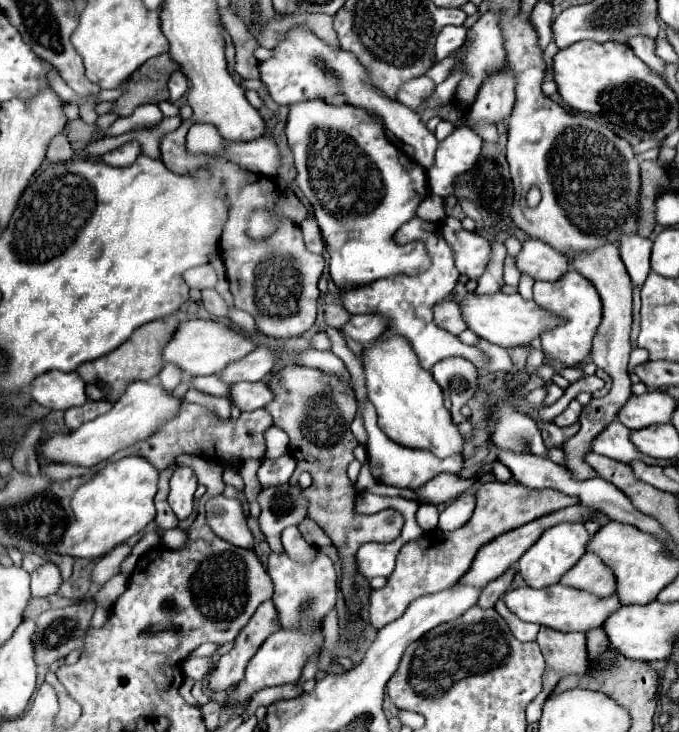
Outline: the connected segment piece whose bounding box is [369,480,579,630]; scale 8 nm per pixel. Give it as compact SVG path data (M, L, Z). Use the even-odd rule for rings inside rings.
M485 482L477 488L477 506L471 516L471 520L453 530L431 530L419 536L419 540L413 540L411 544L405 544L397 556L397 566L387 578L387 584L381 590L371 592L371 604L369 604L369 622L373 628L383 628L389 622L397 620L407 606L425 594L433 594L439 590L449 588L451 584L459 582L461 576L471 568L471 562L481 546L497 538L499 534L505 534L507 530L515 530L517 526L523 526L543 514L551 514L563 506L579 504L575 496L567 496L559 490L535 490L521 486L517 482Z

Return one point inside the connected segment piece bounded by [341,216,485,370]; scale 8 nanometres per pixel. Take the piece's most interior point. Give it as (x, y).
(407, 301)

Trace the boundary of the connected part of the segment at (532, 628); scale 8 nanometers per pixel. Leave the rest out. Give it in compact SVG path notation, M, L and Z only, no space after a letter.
M499 600L499 602L495 604L495 610L505 618L505 622L509 624L509 628L511 628L511 632L513 632L513 636L515 636L517 640L521 640L521 642L531 642L531 640L535 640L535 636L537 636L537 632L539 632L539 626L537 626L537 624L519 620L513 612L507 610L507 606L505 606L503 600Z

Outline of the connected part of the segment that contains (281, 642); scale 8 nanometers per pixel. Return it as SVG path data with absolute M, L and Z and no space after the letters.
M277 630L275 634L271 634L265 644L259 648L259 652L251 658L251 662L247 664L245 670L245 678L239 682L239 686L235 686L229 694L229 706L231 708L239 708L241 704L249 702L253 698L253 694L257 694L263 688L269 686L279 686L279 684L291 684L291 682L299 682L301 678L301 670L305 666L305 662L309 660L311 654L321 652L323 648L323 634L321 630L311 632L311 634L303 634L301 630Z

